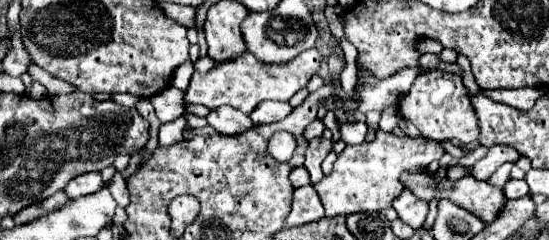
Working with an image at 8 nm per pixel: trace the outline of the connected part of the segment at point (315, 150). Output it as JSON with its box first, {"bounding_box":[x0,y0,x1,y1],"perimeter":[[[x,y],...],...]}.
{"bounding_box":[304,137,332,183],"perimeter":[[[319,137],[309,142],[306,149],[306,163],[304,163],[304,167],[308,169],[312,183],[318,183],[324,177],[324,173],[320,169],[320,163],[324,161],[324,157],[328,155],[330,149],[332,149],[332,141],[329,139]]]}

